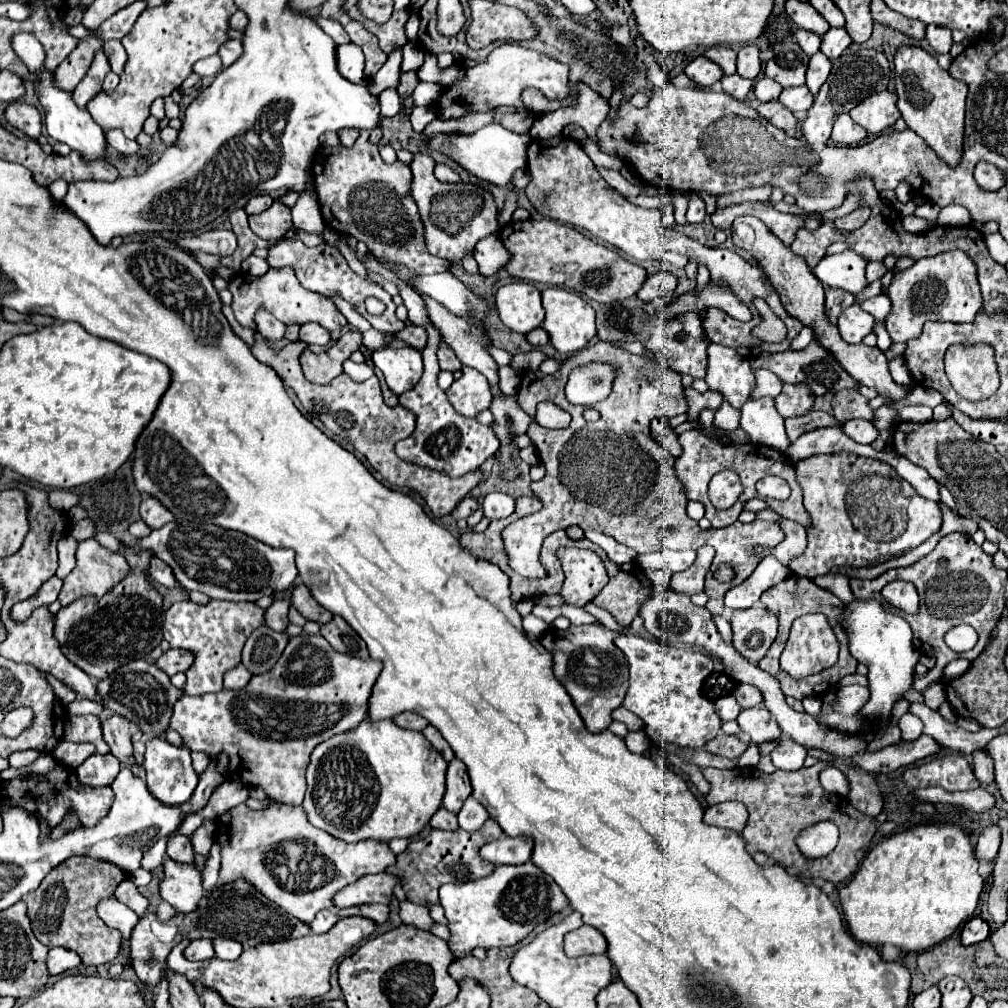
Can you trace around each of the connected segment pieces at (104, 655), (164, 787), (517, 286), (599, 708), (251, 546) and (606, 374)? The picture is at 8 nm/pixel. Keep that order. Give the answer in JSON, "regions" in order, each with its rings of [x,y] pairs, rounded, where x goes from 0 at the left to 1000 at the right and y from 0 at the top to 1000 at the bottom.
{"regions":[[[[125,545],[123,552],[130,561],[130,568],[116,582],[96,596],[92,592],[72,596],[55,612],[57,624],[53,630],[57,632],[61,646],[72,660],[82,664],[94,676],[102,676],[108,668],[114,668],[128,656],[142,654],[162,634],[160,590],[144,574],[144,564],[152,549],[134,549]]],[[[148,733],[142,761],[146,765],[146,781],[148,785],[164,799],[180,799],[189,793],[195,781],[195,767],[189,761],[189,745],[184,741],[174,741],[162,733]]],[[[505,281],[493,287],[491,305],[497,320],[511,330],[525,330],[537,324],[541,307],[537,303],[537,289],[527,281]]],[[[566,620],[563,626],[555,626],[547,622],[537,638],[549,650],[549,666],[553,676],[563,684],[566,689],[574,709],[580,715],[580,721],[586,727],[596,727],[606,719],[606,707],[616,701],[622,684],[622,656],[620,650],[608,640],[610,626],[602,624],[600,620]]],[[[176,515],[172,519],[162,521],[160,525],[150,527],[150,531],[142,533],[138,539],[140,539],[140,545],[152,545],[154,553],[164,557],[172,564],[174,574],[180,582],[184,582],[188,586],[195,584],[195,586],[207,590],[209,594],[255,596],[261,590],[271,590],[271,588],[283,586],[285,582],[289,582],[289,578],[295,572],[291,545],[273,545],[273,543],[267,543],[267,541],[247,533],[247,531],[241,531],[237,527],[219,525],[209,519],[193,519],[193,517]]],[[[586,360],[582,364],[574,364],[564,372],[561,390],[564,400],[568,402],[588,402],[600,396],[606,388],[608,366],[604,362]]]]}

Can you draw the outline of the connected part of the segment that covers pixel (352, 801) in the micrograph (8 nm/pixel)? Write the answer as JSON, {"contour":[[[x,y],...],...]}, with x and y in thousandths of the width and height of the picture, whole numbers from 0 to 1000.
{"contour":[[[360,715],[356,721],[342,725],[313,741],[305,763],[305,787],[301,803],[307,814],[342,836],[354,834],[388,834],[392,830],[408,832],[416,828],[438,801],[455,807],[467,789],[463,761],[449,753],[443,757],[420,731],[420,727],[396,723],[390,715]]]}

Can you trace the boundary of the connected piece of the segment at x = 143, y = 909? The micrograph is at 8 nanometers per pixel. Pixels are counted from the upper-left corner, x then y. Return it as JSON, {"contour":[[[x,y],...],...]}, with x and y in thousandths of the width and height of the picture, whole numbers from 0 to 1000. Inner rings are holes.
{"contour":[[[130,872],[122,874],[118,880],[116,880],[116,892],[120,896],[124,896],[128,902],[132,902],[136,906],[136,910],[142,910],[146,906],[146,900],[148,900],[148,892],[142,890],[138,886],[138,882],[134,880],[134,876]]]}

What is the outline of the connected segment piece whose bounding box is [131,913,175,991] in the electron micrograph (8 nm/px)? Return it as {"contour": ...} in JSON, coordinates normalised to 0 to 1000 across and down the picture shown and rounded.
{"contour":[[[146,906],[138,916],[134,918],[130,926],[130,951],[132,961],[138,969],[138,973],[152,983],[160,973],[160,963],[164,959],[164,951],[168,943],[174,939],[174,934],[162,936],[158,930],[150,924],[150,916],[156,912],[154,906]]]}

